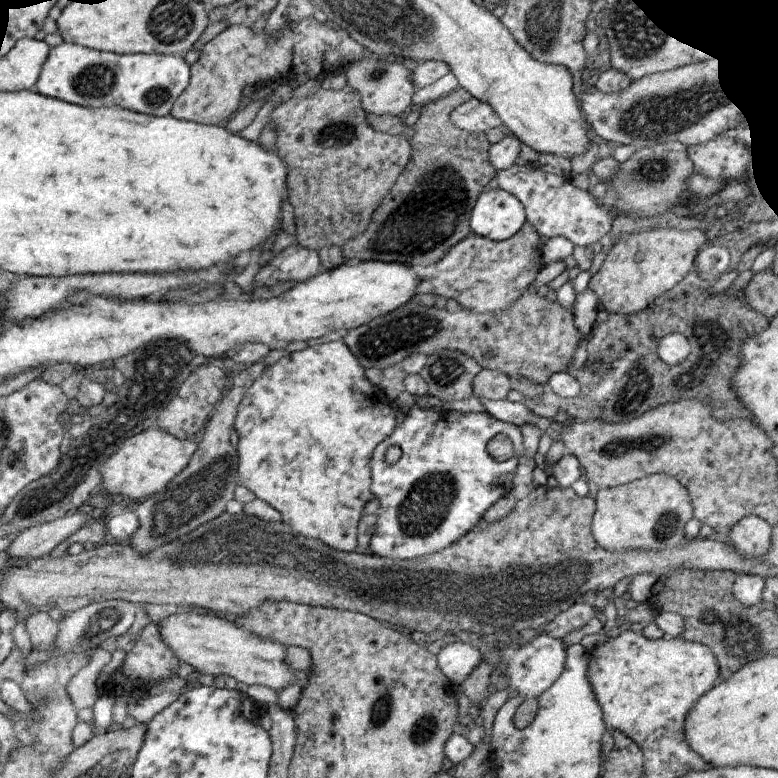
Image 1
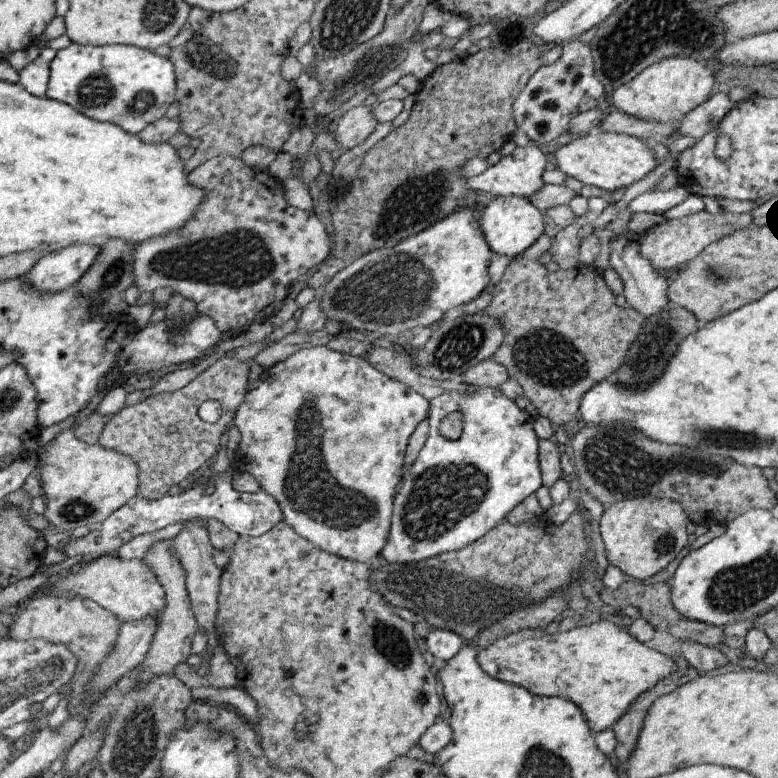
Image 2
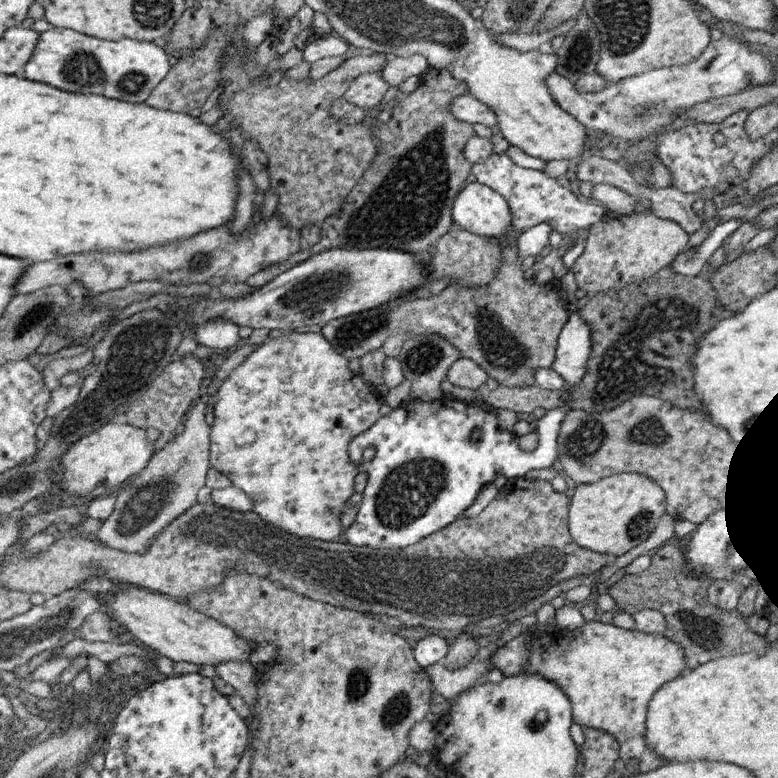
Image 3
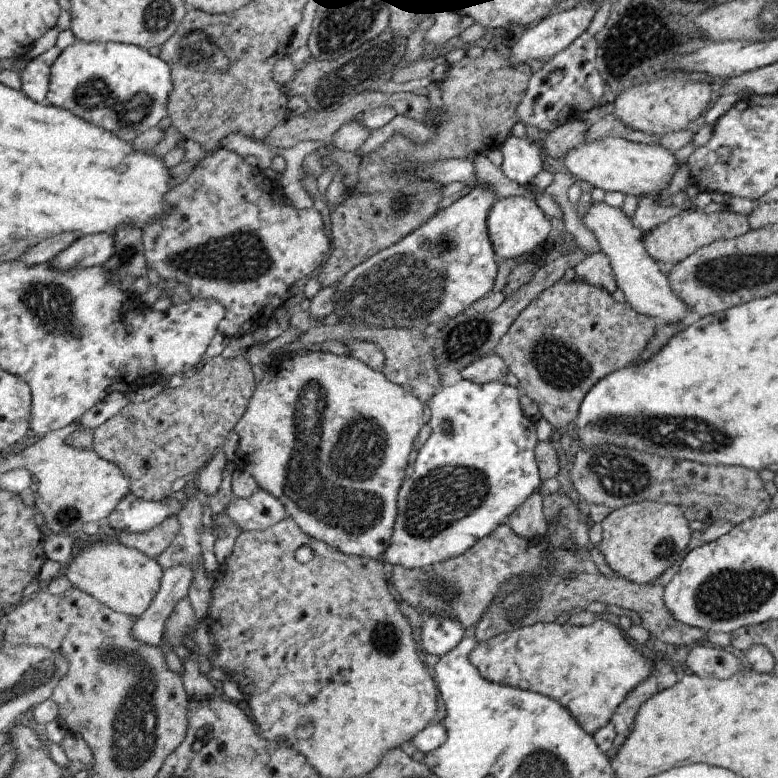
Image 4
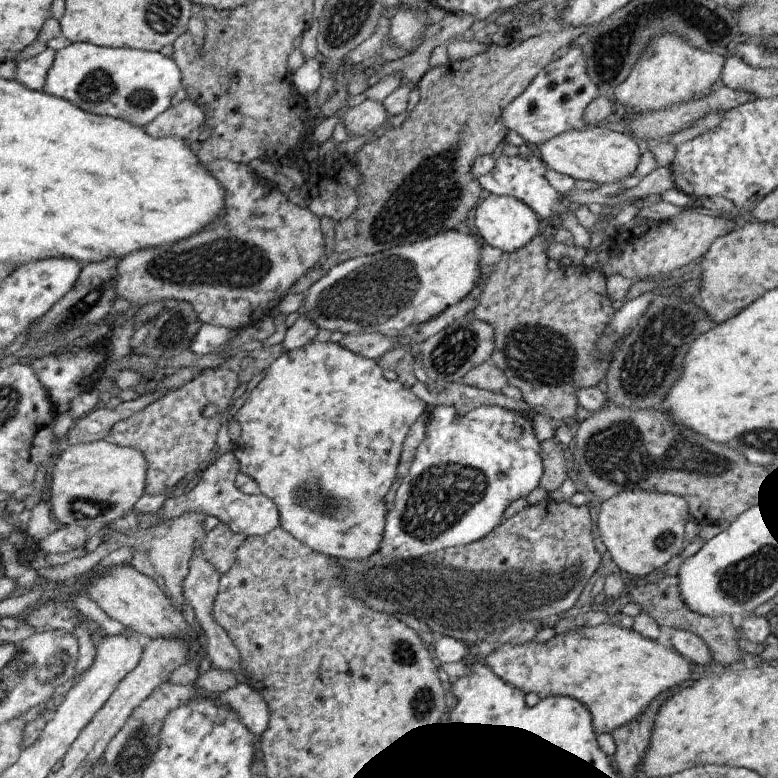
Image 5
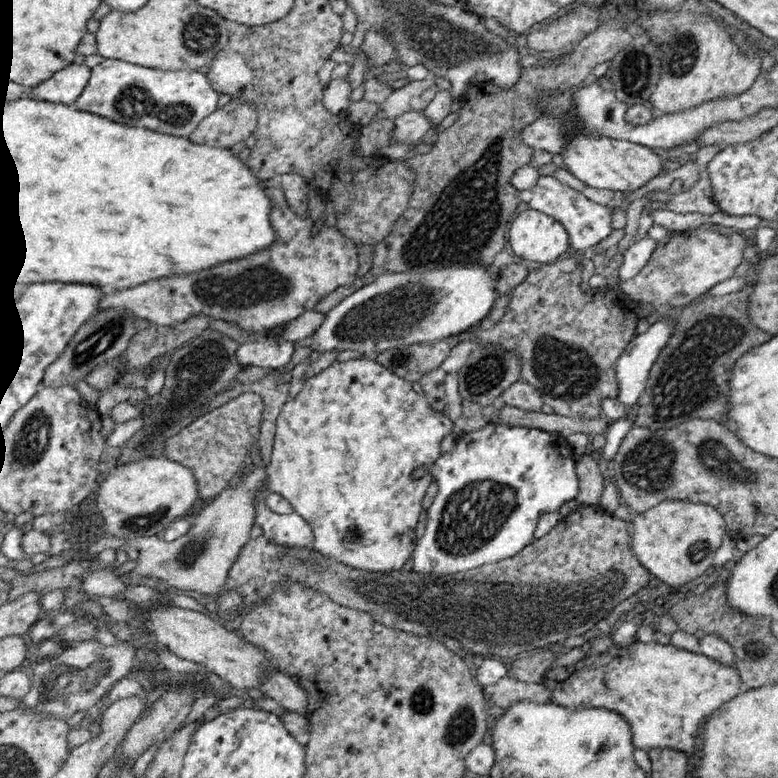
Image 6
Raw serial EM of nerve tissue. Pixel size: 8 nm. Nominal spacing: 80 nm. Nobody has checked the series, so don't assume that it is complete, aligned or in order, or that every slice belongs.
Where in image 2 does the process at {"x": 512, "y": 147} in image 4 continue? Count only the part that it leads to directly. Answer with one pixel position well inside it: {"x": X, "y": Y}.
{"x": 519, "y": 174}

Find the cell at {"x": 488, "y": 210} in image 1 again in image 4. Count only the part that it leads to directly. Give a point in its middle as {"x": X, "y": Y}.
{"x": 515, "y": 225}

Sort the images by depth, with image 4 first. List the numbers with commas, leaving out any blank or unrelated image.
4, 2, 5, 6, 3, 1

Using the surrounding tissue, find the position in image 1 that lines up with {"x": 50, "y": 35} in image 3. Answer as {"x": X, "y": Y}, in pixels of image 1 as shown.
{"x": 68, "y": 50}

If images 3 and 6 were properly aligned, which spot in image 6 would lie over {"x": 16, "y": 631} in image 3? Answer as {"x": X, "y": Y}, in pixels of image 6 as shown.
{"x": 78, "y": 664}

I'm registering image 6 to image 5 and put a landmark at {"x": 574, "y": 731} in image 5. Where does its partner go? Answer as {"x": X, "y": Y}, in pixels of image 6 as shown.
{"x": 611, "y": 747}

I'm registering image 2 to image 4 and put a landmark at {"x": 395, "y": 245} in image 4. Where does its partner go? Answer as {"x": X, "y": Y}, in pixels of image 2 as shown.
{"x": 395, "y": 245}

